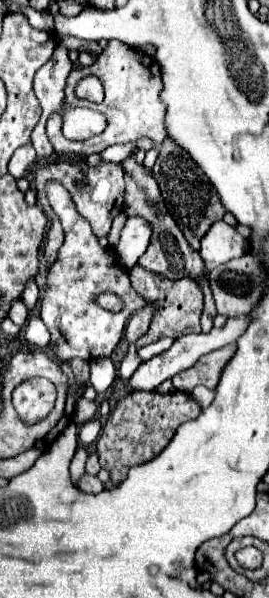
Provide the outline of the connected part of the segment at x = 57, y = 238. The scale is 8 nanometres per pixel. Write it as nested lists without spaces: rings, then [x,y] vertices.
[[[58,161],[58,163],[48,163],[48,165],[34,163],[32,165],[32,175],[34,175],[32,183],[34,183],[36,193],[38,193],[38,205],[44,209],[44,213],[52,221],[52,225],[48,229],[46,249],[44,249],[44,257],[46,257],[48,263],[54,263],[56,261],[56,253],[58,253],[58,249],[64,243],[62,225],[60,225],[56,213],[52,211],[52,207],[48,205],[48,199],[46,199],[44,185],[46,185],[48,179],[58,179],[70,191],[70,195],[72,195],[72,199],[74,199],[80,215],[90,221],[90,225],[92,225],[92,229],[94,229],[94,233],[98,237],[108,235],[110,225],[112,225],[112,219],[122,211],[122,205],[124,205],[124,171],[122,171],[122,163],[102,161],[96,167],[90,167],[86,161],[80,161],[80,163],[74,163],[74,161]]]

